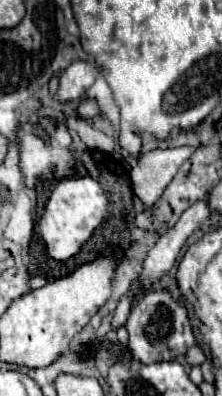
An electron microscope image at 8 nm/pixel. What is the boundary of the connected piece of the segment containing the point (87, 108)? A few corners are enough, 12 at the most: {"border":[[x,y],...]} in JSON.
{"border":[[95,99],[81,101],[77,113],[81,119],[99,115]]}

